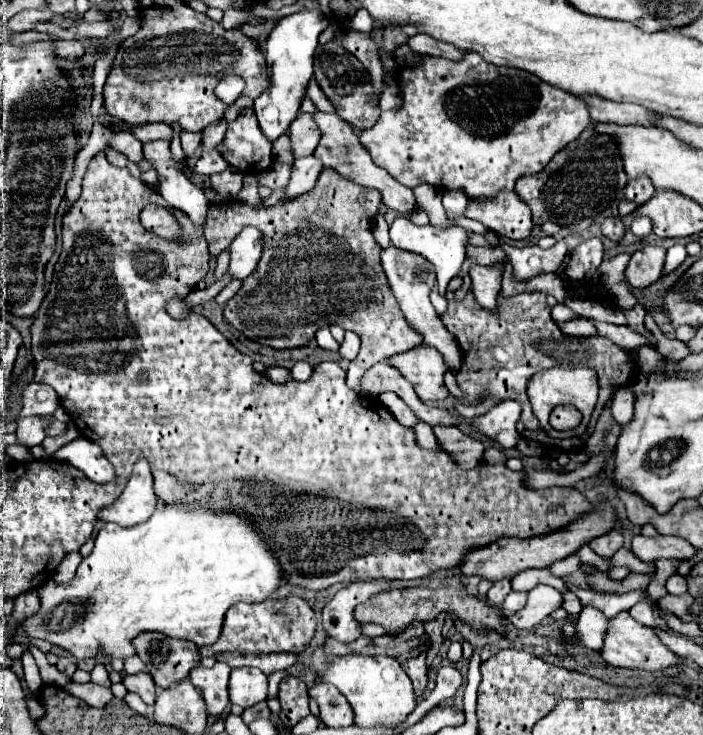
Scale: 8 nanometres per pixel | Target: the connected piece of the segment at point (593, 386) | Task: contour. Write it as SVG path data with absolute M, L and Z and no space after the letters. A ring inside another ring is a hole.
M552 367L552 369L546 369L546 371L540 371L538 375L534 375L528 383L528 399L532 403L532 411L534 415L538 417L538 421L542 423L544 431L550 435L550 437L574 437L574 435L582 435L588 427L588 419L594 411L594 405L596 405L596 399L598 399L598 377L596 377L596 371L590 369L590 367L576 367L576 369L562 369L562 367ZM556 405L572 405L576 407L580 413L582 413L582 423L572 429L572 431L556 431L550 427L548 423L548 417L552 413L552 409Z

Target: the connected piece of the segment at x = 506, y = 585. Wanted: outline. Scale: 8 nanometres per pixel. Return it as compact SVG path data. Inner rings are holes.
M500 579L500 581L496 581L496 583L490 587L490 591L486 593L488 603L500 607L500 605L504 603L506 595L510 593L510 589L512 589L512 587L510 587L510 579Z

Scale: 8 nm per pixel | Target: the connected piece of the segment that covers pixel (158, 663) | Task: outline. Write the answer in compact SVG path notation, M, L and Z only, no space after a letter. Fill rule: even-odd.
M158 631L142 633L134 639L136 655L144 661L146 671L162 689L188 677L190 669L200 663L200 651L190 641L180 641Z

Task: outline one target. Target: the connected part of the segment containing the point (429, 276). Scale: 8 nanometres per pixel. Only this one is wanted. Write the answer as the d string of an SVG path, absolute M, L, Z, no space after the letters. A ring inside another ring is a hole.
M386 247L386 249L382 249L380 259L382 259L384 275L386 275L388 283L390 283L390 291L394 293L404 319L424 337L426 345L436 347L444 355L446 365L448 365L450 371L458 371L460 369L460 359L462 359L462 351L458 347L458 341L444 327L442 319L438 317L438 313L434 311L434 307L430 303L430 291L436 287L434 265L428 259L422 259L422 257L414 255L414 253L402 251L398 247Z

